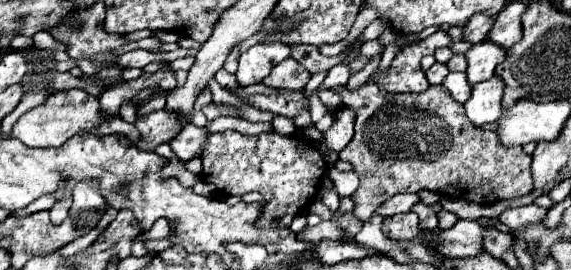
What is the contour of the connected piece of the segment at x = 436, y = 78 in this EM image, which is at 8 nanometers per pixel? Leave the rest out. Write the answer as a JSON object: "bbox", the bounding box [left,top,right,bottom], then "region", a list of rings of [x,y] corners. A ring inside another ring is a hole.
{"bbox":[426,63,448,85],"region":[[[434,63],[428,71],[426,71],[426,79],[430,81],[430,85],[438,85],[442,83],[442,79],[448,75],[448,67],[446,65],[440,65],[440,63]]]}

